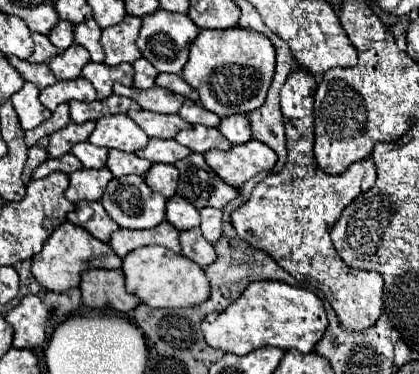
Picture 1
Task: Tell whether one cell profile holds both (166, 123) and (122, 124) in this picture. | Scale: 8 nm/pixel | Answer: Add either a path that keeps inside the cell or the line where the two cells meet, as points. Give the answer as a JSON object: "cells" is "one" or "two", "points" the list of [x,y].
{"cells":"two","points":[[127,113],[127,116],[129,116],[131,120],[134,120],[147,133],[147,136],[150,137]]}

